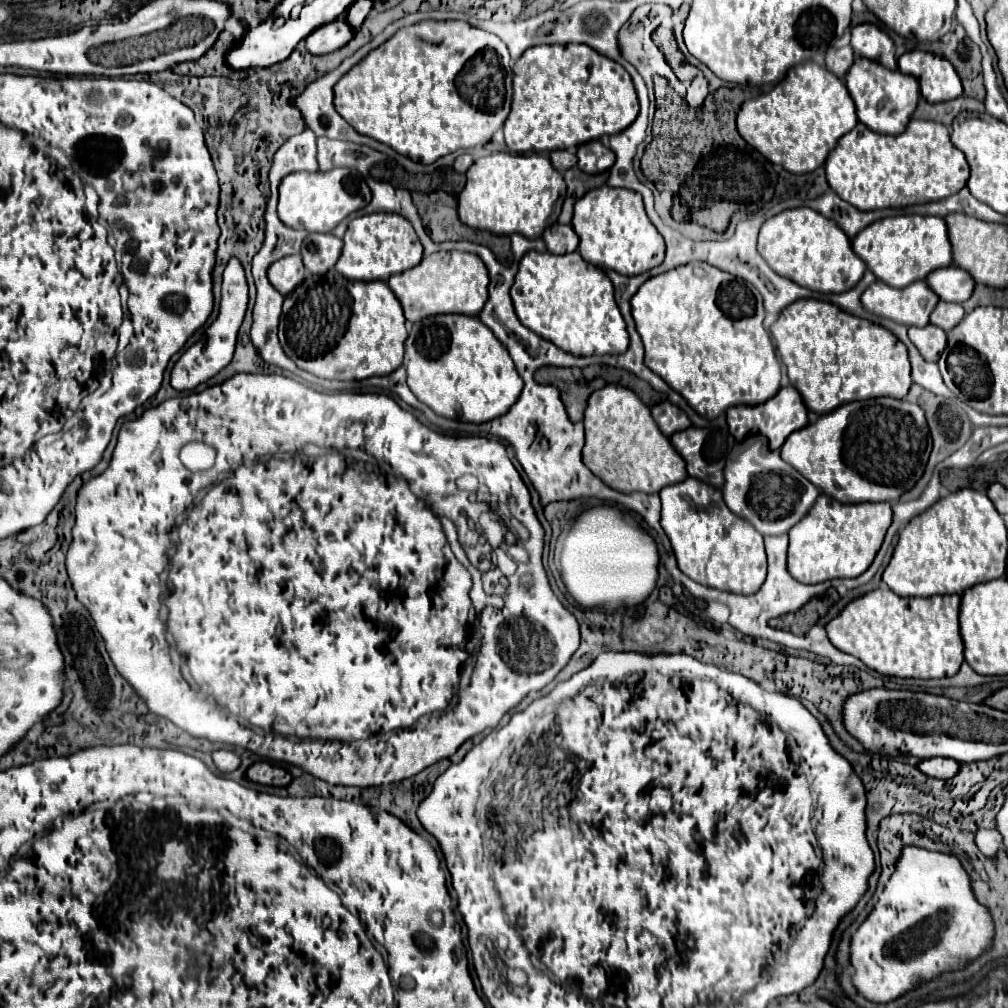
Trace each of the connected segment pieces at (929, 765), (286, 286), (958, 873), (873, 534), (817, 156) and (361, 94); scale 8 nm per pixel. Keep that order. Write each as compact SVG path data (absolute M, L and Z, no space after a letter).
M936 758L922 760L918 764L918 768L920 768L922 774L926 774L930 778L940 778L940 780L948 780L958 772L956 762L952 762L952 760L936 760Z
M300 254L288 256L288 258L272 264L272 268L268 270L268 280L280 294L284 294L284 296L290 294L304 280L302 256Z
M904 846L880 902L868 918L856 928L850 942L850 964L854 968L852 984L870 1002L892 1002L910 990L928 984L950 970L964 970L972 960L992 950L994 920L984 904L972 892L970 874L954 854L942 854L920 846Z
M820 494L808 516L788 532L788 572L802 584L820 584L834 578L856 578L868 570L876 552L882 546L888 524L892 522L892 508L888 502L842 504L830 496Z
M806 62L806 64L792 66L786 78L778 82L772 92L762 94L754 100L746 100L738 112L736 124L738 124L740 136L752 148L756 148L766 160L770 160L772 164L780 164L784 170L792 174L808 174L826 162L836 142L858 124L858 118L854 112L854 102L844 82L838 76L832 76L832 72L828 72L824 66Z
M426 20L426 22L418 22L414 26L408 26L408 28L400 28L390 40L386 40L382 46L378 46L376 50L372 50L362 62L358 62L350 72L346 72L342 76L342 80L334 86L334 106L336 106L336 112L360 134L364 136L370 136L382 144L388 144L392 150L396 150L398 154L410 158L410 160L416 160L416 162L422 162L422 164L432 164L436 162L438 158L450 154L450 152L456 152L460 148L474 148L478 144L486 144L490 142L492 134L504 124L504 120L508 118L510 114L510 102L512 102L512 68L510 68L510 54L508 54L508 48L506 44L490 34L490 32L484 32L480 28L474 28L470 26L468 22L462 22L462 20L444 20L444 22L436 22L436 20Z

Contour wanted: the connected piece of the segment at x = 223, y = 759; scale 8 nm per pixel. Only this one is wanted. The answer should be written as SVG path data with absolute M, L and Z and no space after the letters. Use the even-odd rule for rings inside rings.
M216 750L212 752L212 758L214 758L214 764L222 770L222 772L234 772L238 766L240 766L240 756L232 750Z

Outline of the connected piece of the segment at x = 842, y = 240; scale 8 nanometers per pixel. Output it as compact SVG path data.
M794 208L772 216L764 222L758 236L758 252L768 262L768 266L774 268L774 272L784 274L804 288L826 294L840 294L848 288L854 288L864 274L864 262L858 260L850 248L850 238L812 208Z

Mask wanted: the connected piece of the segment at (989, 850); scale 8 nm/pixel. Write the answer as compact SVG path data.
M978 830L976 844L980 844L980 850L984 850L986 856L996 856L998 848L1002 846L1000 832L998 830Z

